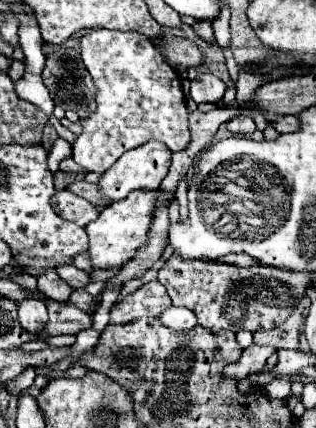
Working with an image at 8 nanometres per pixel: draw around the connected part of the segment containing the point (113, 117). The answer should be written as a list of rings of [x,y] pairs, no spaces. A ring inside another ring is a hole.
[[[100,28],[99,31],[91,31],[81,39],[81,59],[91,73],[95,85],[99,87],[97,93],[97,111],[93,117],[83,119],[83,133],[77,137],[73,145],[73,159],[79,163],[85,171],[103,173],[107,171],[125,151],[135,149],[151,139],[157,139],[165,143],[173,153],[185,149],[189,143],[189,127],[187,127],[187,105],[185,95],[181,91],[181,79],[179,73],[165,63],[161,53],[151,45],[151,41],[137,33],[137,31],[109,31]]]

